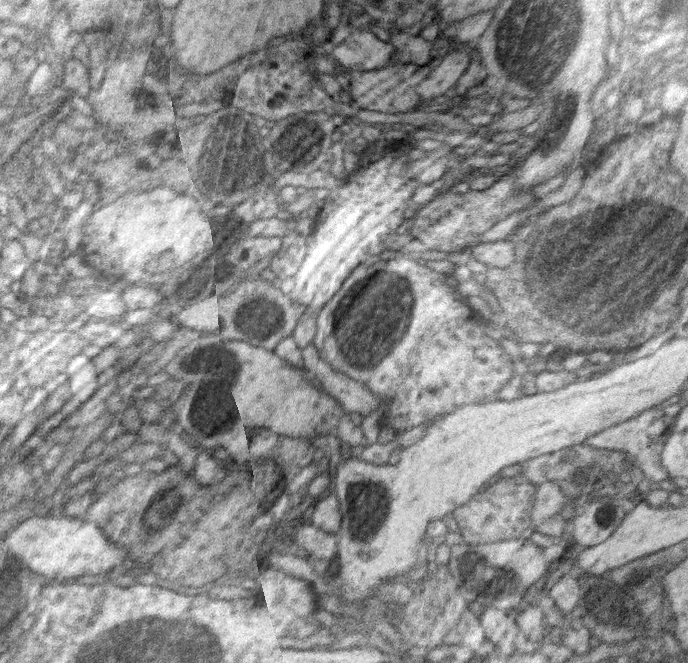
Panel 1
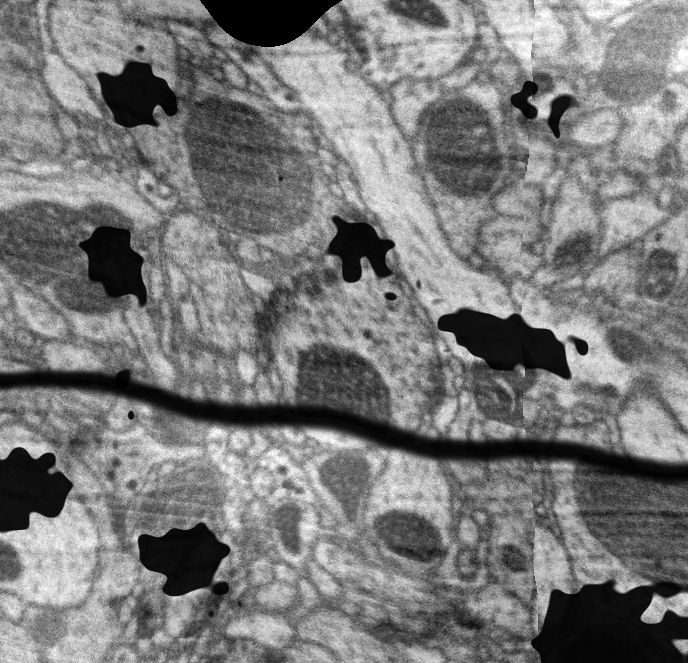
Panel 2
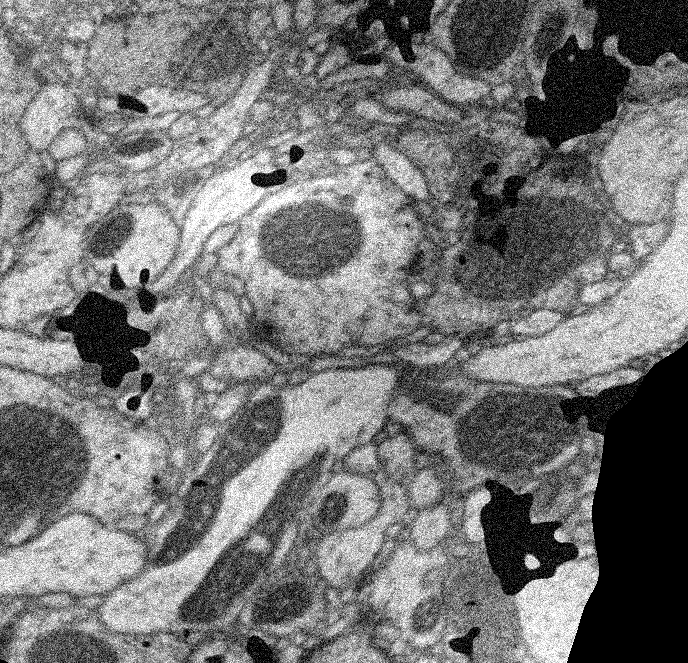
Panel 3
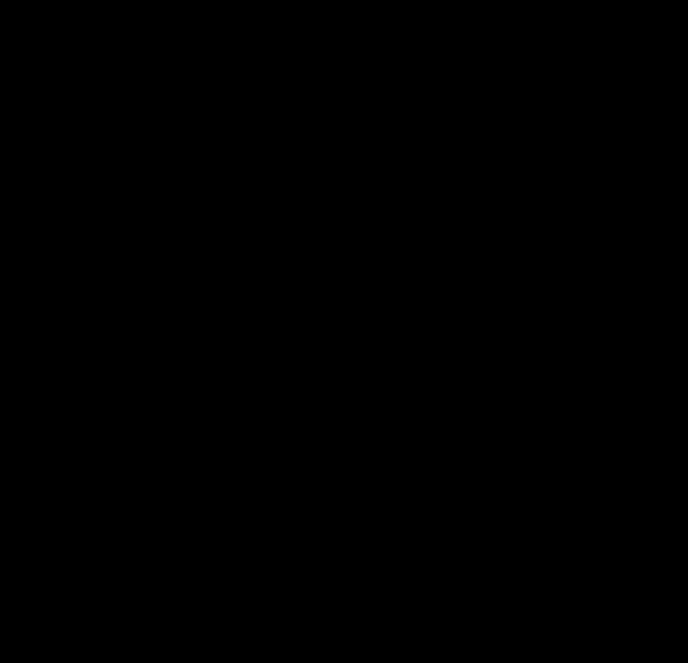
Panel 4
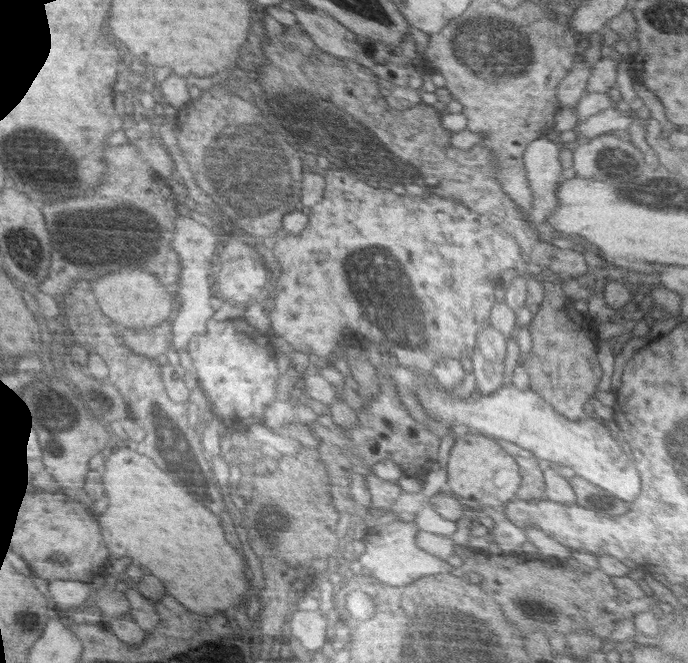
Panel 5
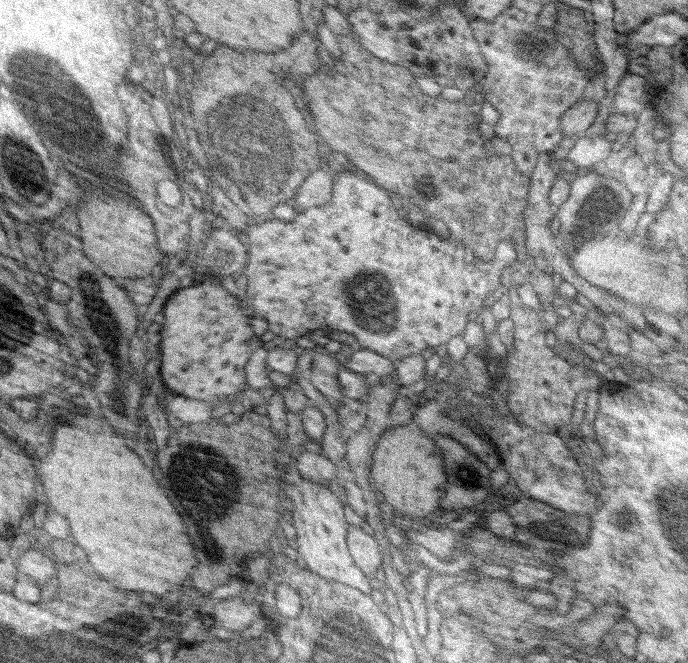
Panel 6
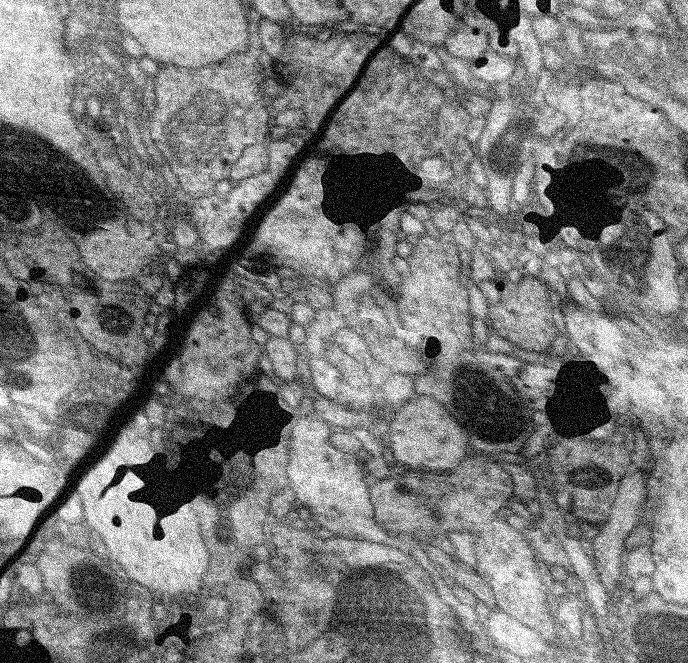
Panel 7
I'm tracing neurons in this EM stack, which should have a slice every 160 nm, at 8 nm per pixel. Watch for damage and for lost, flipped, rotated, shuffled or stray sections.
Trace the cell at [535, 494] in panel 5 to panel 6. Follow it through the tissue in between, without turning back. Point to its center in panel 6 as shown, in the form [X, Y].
[467, 478]

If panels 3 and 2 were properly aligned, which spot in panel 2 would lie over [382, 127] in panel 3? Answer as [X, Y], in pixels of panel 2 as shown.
[219, 372]

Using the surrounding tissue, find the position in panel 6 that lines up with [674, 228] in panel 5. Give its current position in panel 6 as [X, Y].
[641, 283]

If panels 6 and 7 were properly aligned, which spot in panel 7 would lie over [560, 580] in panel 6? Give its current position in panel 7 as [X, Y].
[579, 524]

